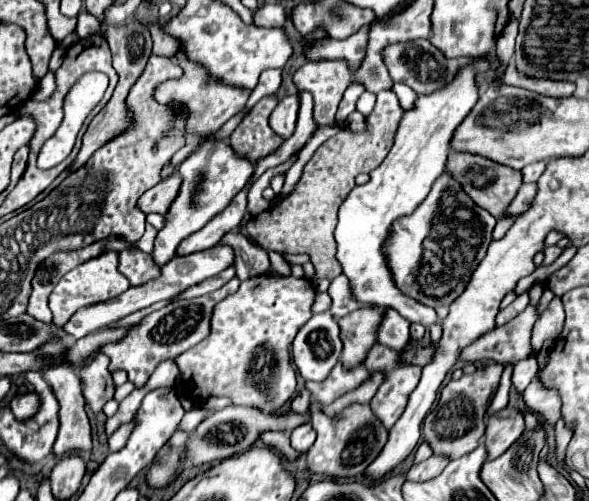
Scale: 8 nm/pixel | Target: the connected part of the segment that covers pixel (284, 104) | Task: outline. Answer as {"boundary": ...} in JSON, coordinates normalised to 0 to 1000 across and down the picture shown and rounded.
{"boundary":[[[508,188],[484,192],[480,200],[474,200],[470,216],[460,228],[460,255],[467,255],[467,263],[474,263],[474,271],[491,275],[494,263],[501,259],[504,224],[508,224]]]}

